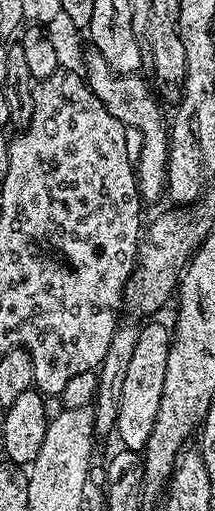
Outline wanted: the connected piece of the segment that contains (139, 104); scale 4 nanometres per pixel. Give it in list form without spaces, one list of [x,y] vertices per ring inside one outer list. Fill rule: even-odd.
[[[88,49],[84,55],[82,74],[88,88],[106,105],[106,113],[118,117],[125,128],[133,132],[140,131],[140,157],[135,158],[136,185],[140,188],[140,197],[145,204],[152,203],[159,195],[165,194],[168,186],[168,144],[170,142],[170,123],[164,119],[165,108],[158,98],[153,84],[143,74],[119,75],[95,49]],[[133,127],[133,128],[132,128]]]

